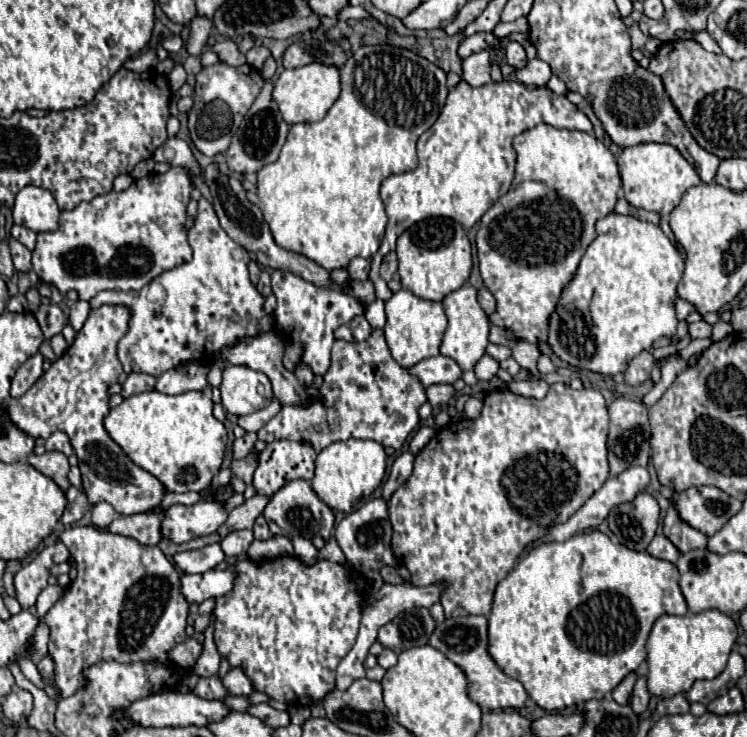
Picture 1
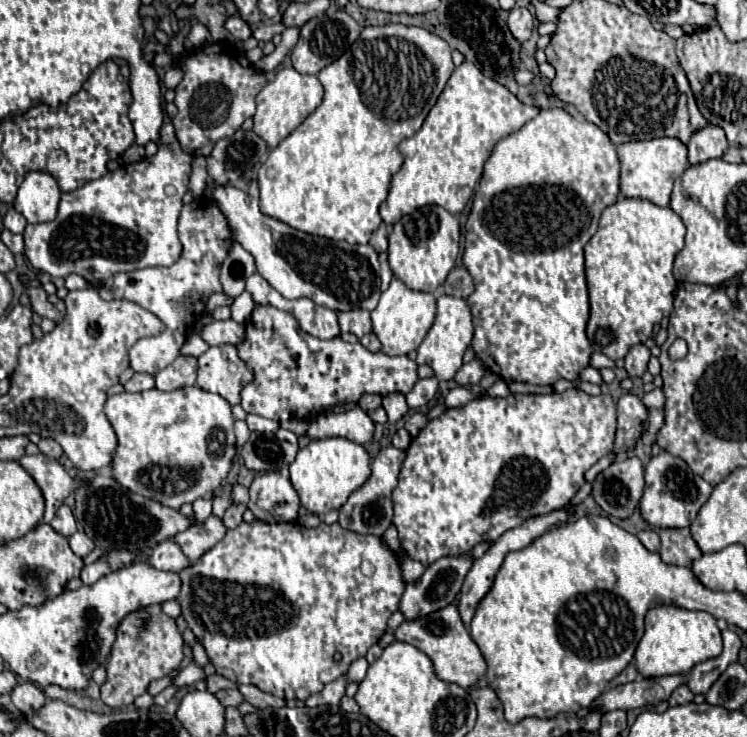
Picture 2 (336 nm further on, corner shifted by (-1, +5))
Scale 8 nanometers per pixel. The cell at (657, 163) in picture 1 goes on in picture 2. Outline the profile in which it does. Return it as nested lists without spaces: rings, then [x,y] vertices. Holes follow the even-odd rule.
[[[657,138],[647,142],[627,142],[617,146],[621,160],[621,194],[627,198],[649,200],[657,206],[669,206],[673,182],[689,168],[687,146],[677,138]]]

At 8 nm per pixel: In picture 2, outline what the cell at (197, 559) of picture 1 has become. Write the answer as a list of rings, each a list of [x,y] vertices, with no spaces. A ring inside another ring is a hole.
[[[165,540],[165,542],[157,544],[151,552],[149,564],[157,566],[159,570],[177,570],[177,572],[191,566],[189,558],[183,554],[181,546],[175,540]]]

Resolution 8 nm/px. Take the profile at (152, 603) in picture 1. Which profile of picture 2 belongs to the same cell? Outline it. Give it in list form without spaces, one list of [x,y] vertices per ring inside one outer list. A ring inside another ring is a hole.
[[[151,604],[127,614],[117,628],[111,654],[105,662],[107,680],[101,686],[101,700],[111,708],[133,704],[137,696],[147,692],[153,680],[163,678],[165,674],[181,666],[183,644],[185,642],[175,620],[161,610],[161,604]]]

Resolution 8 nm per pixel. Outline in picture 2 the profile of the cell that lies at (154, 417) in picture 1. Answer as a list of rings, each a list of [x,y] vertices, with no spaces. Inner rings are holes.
[[[197,386],[161,392],[157,388],[107,398],[105,414],[117,434],[113,476],[121,486],[179,510],[185,502],[213,496],[227,478],[235,456],[229,402]]]

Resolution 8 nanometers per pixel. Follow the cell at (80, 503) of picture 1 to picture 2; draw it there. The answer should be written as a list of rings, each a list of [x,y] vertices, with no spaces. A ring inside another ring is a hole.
[[[63,504],[63,506],[57,510],[55,518],[51,520],[51,526],[53,526],[59,534],[63,534],[63,536],[71,536],[71,534],[77,530],[73,512],[71,512],[71,508],[69,508],[67,504]]]

